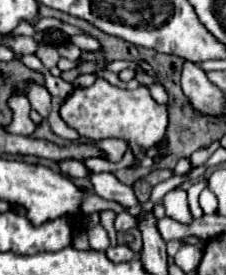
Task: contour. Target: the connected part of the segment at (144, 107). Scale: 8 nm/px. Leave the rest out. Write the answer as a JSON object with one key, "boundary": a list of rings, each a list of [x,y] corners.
{"boundary":[[[97,79],[87,89],[75,89],[73,95],[69,95],[67,101],[61,105],[59,113],[69,127],[73,127],[79,135],[87,139],[127,139],[137,157],[143,157],[149,147],[159,143],[167,127],[167,107],[155,103],[149,95],[149,89],[119,89],[105,79]]]}

